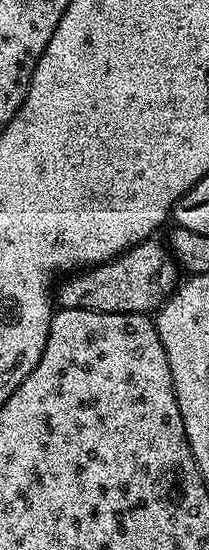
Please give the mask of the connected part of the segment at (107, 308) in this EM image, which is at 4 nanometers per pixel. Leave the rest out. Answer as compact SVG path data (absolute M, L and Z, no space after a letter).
M146 240L130 250L124 250L118 258L90 266L68 275L65 283L55 290L55 302L63 310L86 310L108 314L147 314L160 310L165 299L179 285L179 267L164 245L157 240Z

